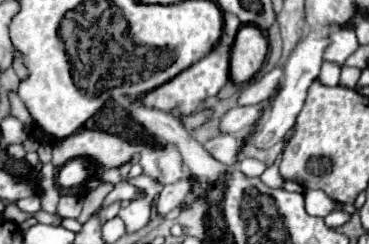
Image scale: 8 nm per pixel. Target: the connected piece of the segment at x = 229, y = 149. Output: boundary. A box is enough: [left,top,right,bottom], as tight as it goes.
[204,135,240,165]

